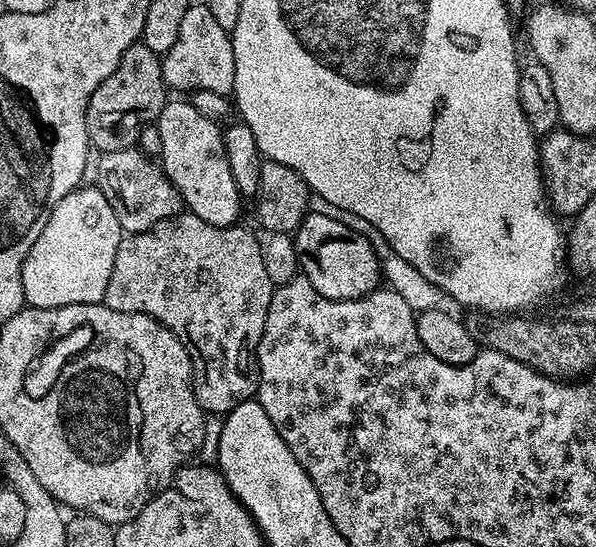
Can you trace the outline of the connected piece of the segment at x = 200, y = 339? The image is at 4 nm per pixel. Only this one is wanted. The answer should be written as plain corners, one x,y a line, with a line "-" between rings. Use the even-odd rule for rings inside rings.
189,213
173,215
147,231
126,235
116,249
116,262
108,279
105,306
120,313
152,317
184,345
190,358
194,396
206,413
231,411
258,393
258,346
275,286
264,269
260,239
242,226
217,227

